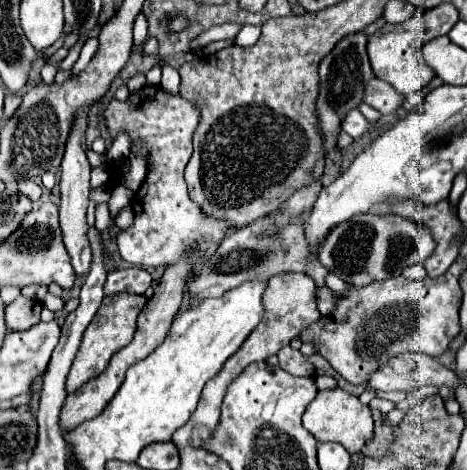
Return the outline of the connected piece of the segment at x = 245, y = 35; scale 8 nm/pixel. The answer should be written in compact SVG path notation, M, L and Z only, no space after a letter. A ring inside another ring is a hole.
M244 26L238 36L236 36L236 44L240 46L252 46L258 38L260 38L260 26Z

